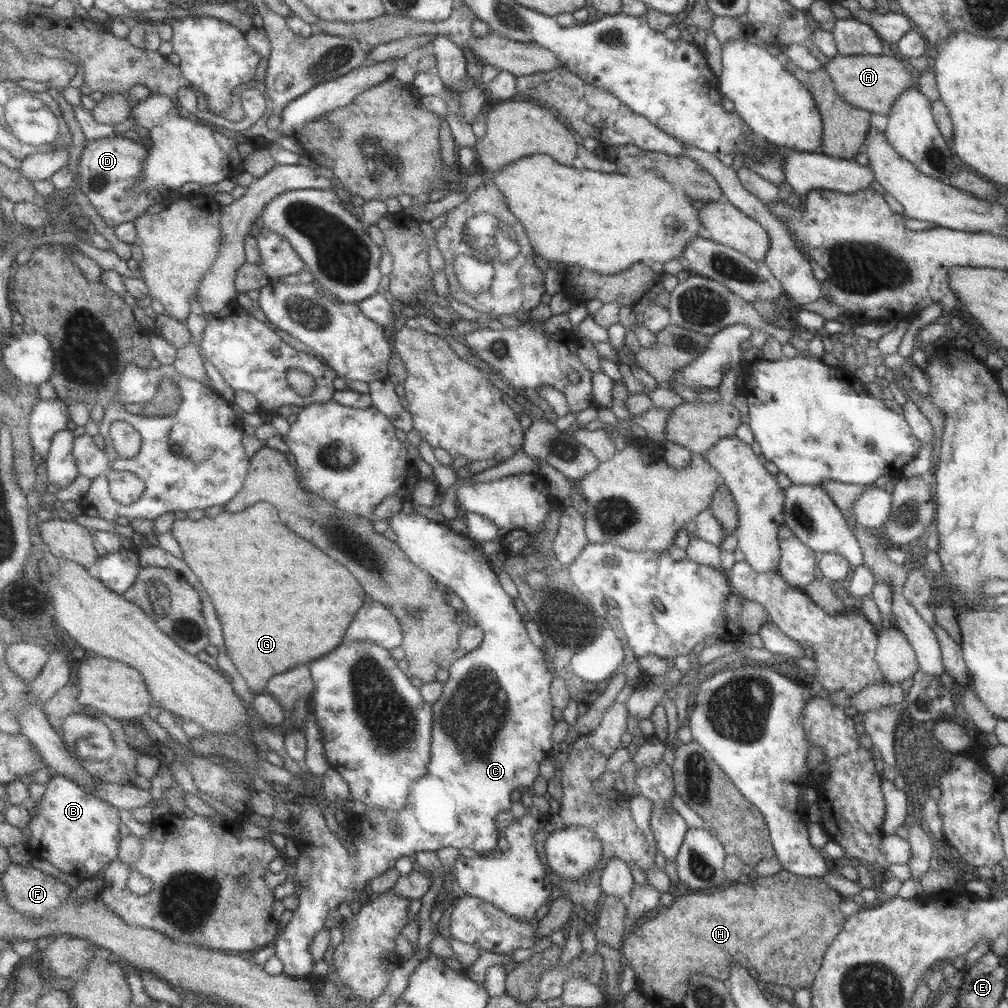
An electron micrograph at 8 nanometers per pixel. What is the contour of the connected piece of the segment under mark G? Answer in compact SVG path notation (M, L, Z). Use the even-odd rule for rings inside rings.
M257 502L253 506L249 506L247 510L238 512L237 514L223 510L214 517L204 517L201 520L191 520L186 517L184 520L177 520L174 523L171 531L175 540L183 550L183 557L192 568L193 572L199 576L201 584L205 586L205 590L209 592L219 618L225 626L225 640L227 640L227 652L235 662L235 668L239 668L238 673L243 677L250 690L255 694L261 694L268 689L269 682L278 675L288 672L289 670L298 668L299 665L305 665L307 662L325 657L330 652L333 652L346 638L346 632L351 626L353 620L356 619L356 614L361 610L361 607L370 601L367 592L359 580L337 560L333 560L331 556L327 556L325 552L321 552L317 546L313 546L311 542L307 542L305 538L297 536L295 532L291 532L279 518L279 509L270 502Z

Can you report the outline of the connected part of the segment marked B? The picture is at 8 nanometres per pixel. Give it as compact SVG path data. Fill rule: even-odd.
M52 774L42 799L35 805L37 814L28 825L29 851L57 869L75 875L79 881L102 877L120 854L119 809L95 796L77 781Z

